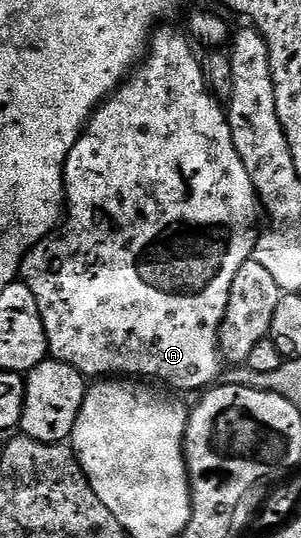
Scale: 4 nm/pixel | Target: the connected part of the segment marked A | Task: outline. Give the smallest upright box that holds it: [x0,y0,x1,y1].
[20,29,260,392]

